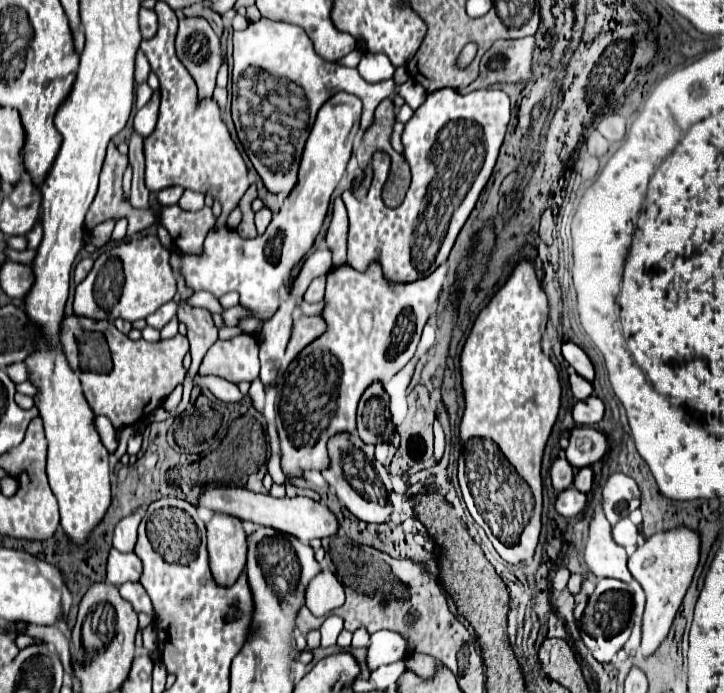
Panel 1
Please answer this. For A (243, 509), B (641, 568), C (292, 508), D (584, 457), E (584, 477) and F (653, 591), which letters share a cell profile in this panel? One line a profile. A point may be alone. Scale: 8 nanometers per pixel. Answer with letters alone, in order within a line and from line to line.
A C
B F
D
E

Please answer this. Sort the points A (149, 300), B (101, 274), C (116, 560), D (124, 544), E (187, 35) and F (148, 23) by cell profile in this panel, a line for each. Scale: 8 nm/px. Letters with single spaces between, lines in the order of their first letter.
A B
C
D
E
F

